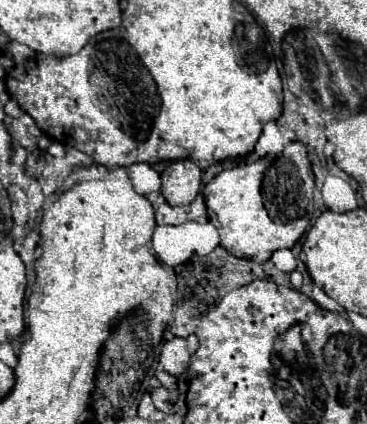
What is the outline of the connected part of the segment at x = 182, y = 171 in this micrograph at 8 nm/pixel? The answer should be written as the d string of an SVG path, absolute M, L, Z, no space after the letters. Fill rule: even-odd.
M173 160L161 174L163 194L171 206L187 206L201 190L201 168L193 160Z

